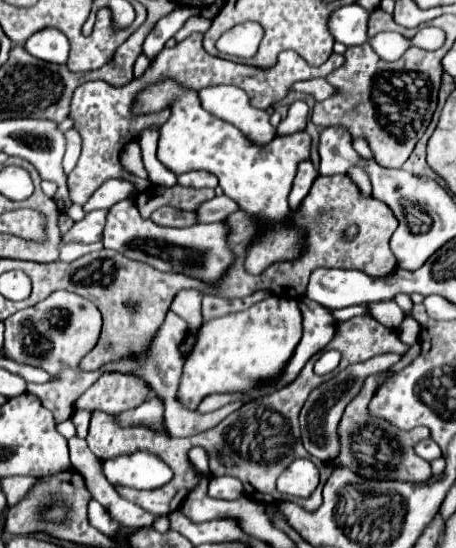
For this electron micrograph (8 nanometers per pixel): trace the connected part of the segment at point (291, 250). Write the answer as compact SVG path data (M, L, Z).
M171 79L149 87L149 91L141 91L135 101L133 113L151 113L161 111L163 107L170 108L171 117L161 127L157 159L175 175L195 169L213 173L219 179L219 187L223 189L223 193L235 199L239 203L239 209L247 211L267 225L261 231L261 239L257 237L257 243L247 251L247 271L257 275L275 261L295 259L303 249L303 233L287 225L287 195L291 191L297 165L301 161L307 161L311 155L311 135L307 131L299 131L287 137L277 135L273 141L269 141L269 145L255 145L237 127L205 111L195 91L185 91L185 88Z

